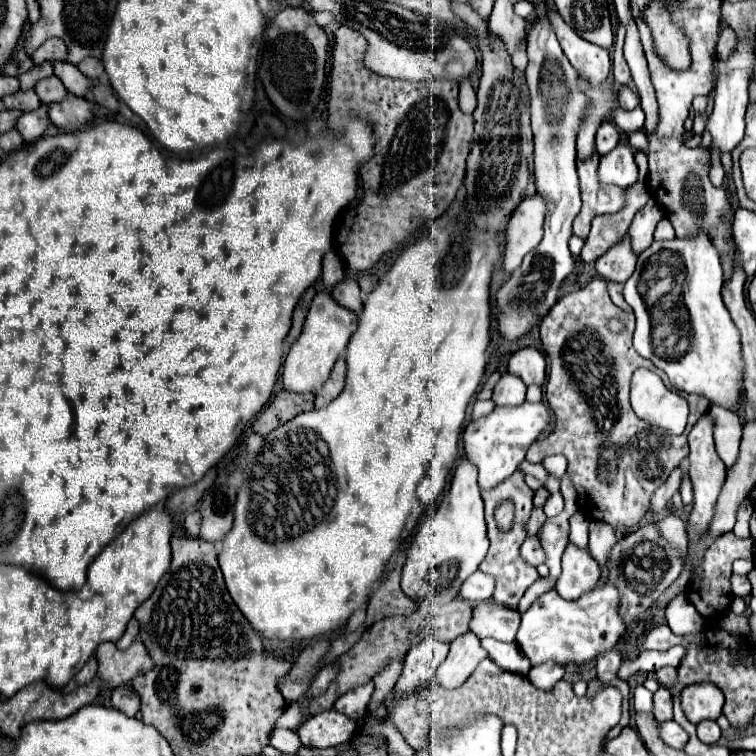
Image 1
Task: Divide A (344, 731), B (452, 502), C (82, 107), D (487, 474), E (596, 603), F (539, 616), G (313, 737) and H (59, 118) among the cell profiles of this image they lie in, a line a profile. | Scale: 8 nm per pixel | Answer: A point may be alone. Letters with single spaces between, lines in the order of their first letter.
A G
B
C H
D
E F

